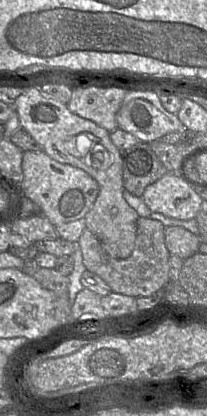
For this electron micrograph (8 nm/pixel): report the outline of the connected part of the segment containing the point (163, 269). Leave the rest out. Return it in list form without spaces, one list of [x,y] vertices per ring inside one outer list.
[[[139,217],[134,249],[126,259],[110,257],[103,249],[100,240],[85,228],[79,240],[83,264],[87,270],[101,277],[112,292],[132,297],[149,297],[162,290],[169,280],[170,253],[165,245],[165,226],[154,219]]]

